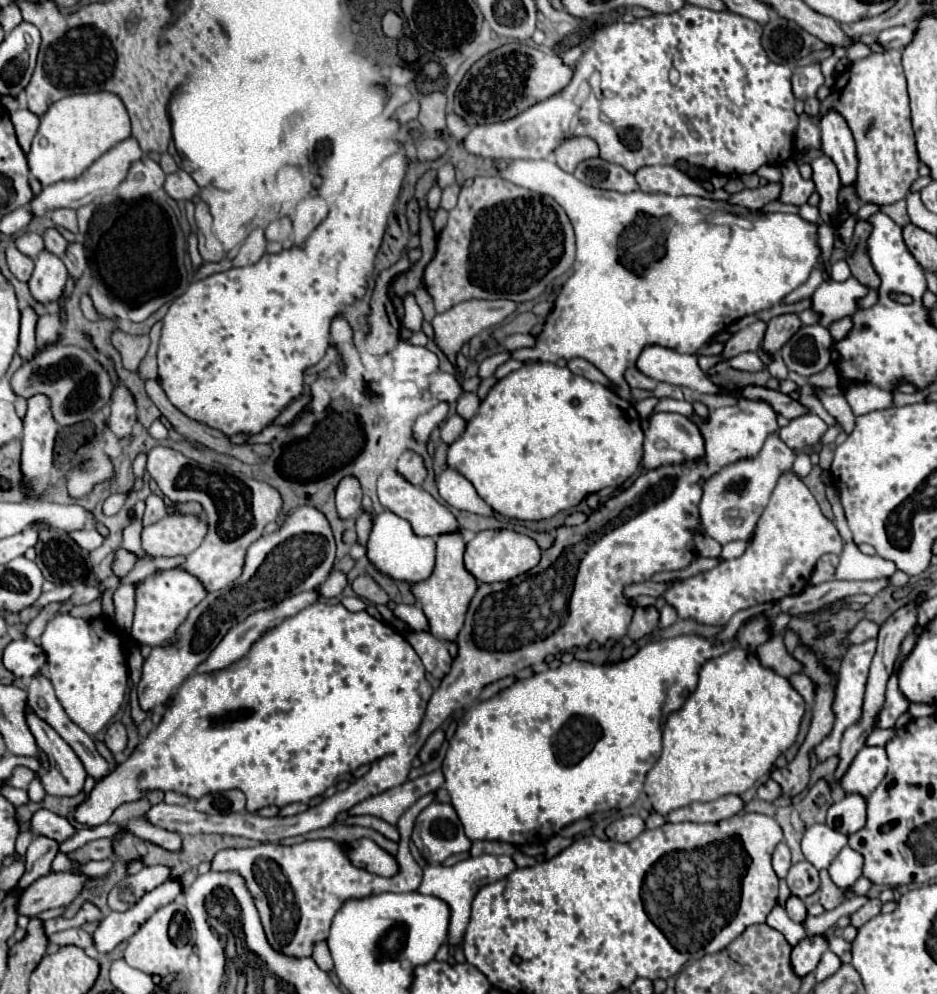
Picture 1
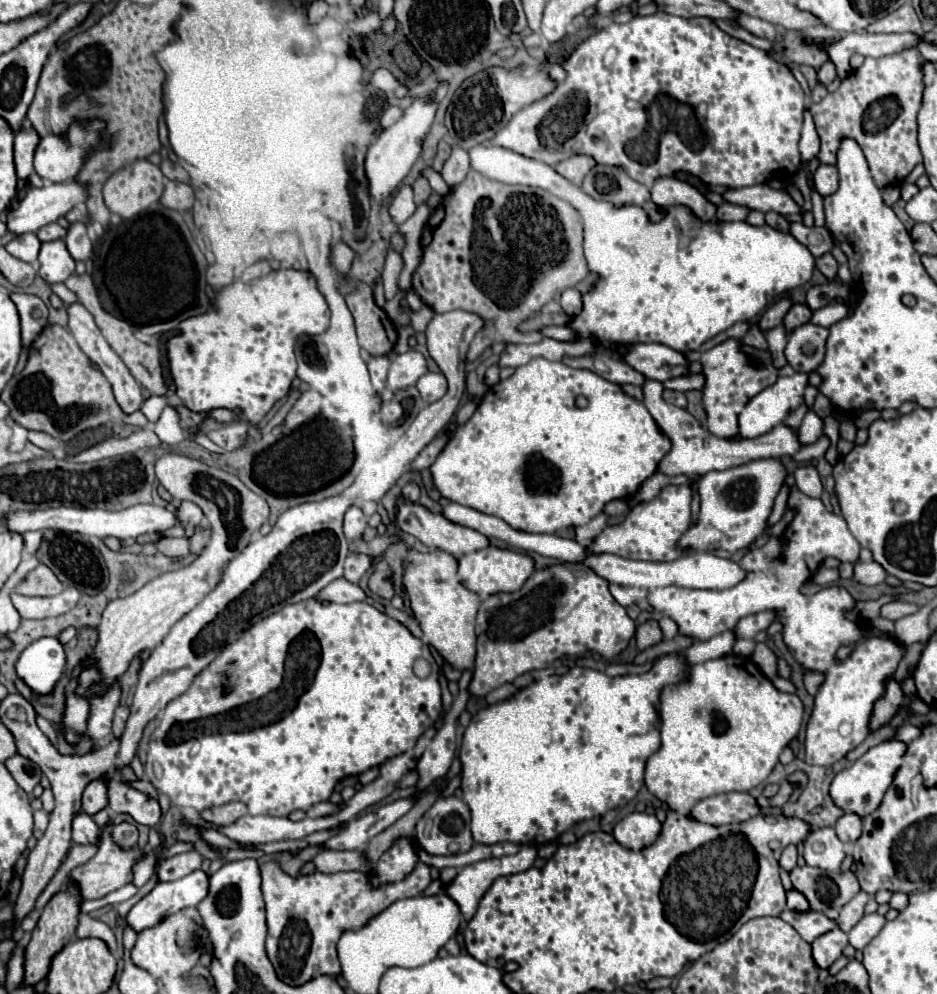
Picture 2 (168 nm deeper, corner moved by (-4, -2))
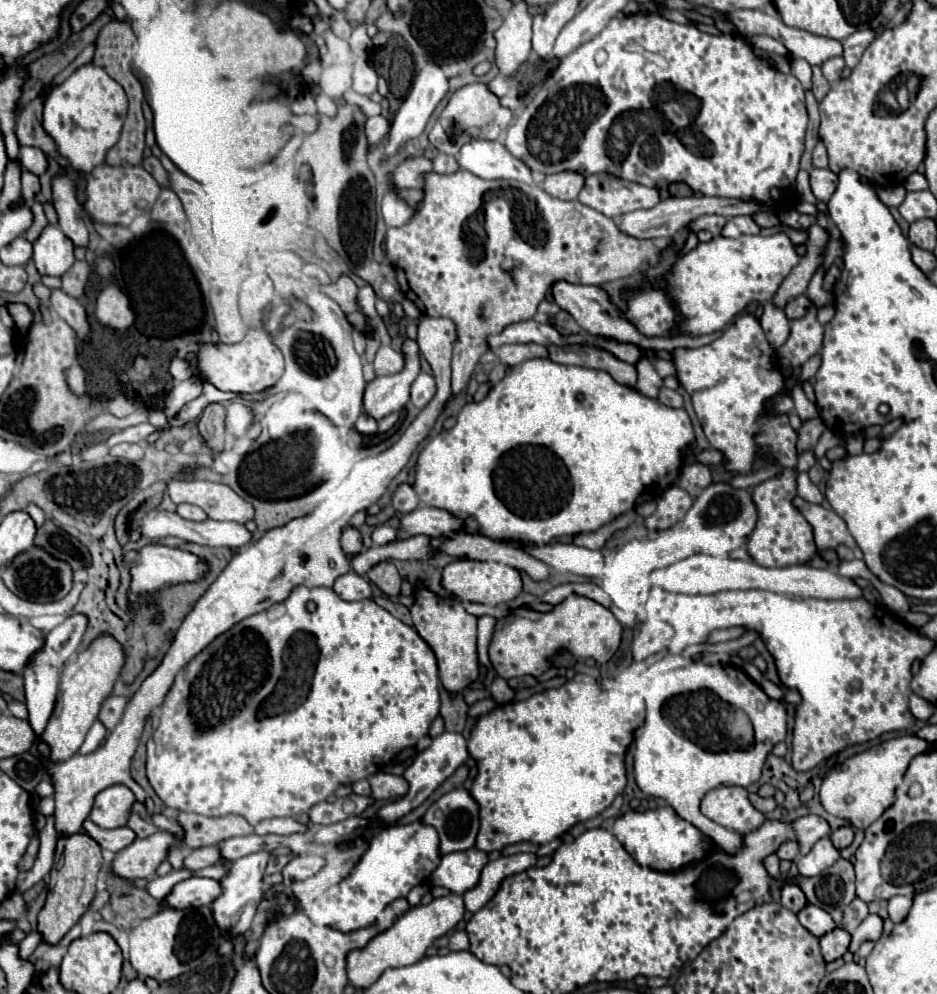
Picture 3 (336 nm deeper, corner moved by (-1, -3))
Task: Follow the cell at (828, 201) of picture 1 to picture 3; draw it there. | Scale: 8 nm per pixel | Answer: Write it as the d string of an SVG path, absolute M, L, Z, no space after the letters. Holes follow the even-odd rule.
M811 169L811 189L817 201L827 203L837 189L837 175L831 169Z

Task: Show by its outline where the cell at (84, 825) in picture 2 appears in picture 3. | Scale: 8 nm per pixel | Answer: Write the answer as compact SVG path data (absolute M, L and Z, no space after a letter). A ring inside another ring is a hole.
M85 821L83 829L87 835L91 835L103 849L109 849L113 853L119 853L121 849L129 847L135 841L135 831L131 831L129 827L117 827L117 829L101 829L97 827L93 821Z

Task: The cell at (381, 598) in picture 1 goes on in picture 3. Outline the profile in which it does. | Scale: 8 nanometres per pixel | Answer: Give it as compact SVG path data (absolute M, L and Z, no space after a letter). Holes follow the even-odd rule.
M391 561L385 563L377 563L375 567L371 567L367 571L367 579L371 583L375 583L385 595L389 597L397 597L399 595L399 587L401 587L401 577L397 573L397 567Z

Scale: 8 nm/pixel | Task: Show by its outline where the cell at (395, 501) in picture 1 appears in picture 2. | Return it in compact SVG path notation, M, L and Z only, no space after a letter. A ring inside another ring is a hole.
M398 496L396 506L398 506L398 514L396 514L398 516L398 526L402 528L402 532L418 538L420 542L426 542L426 546L446 550L454 556L460 556L460 554L466 554L466 552L476 552L476 550L482 550L482 548L488 546L488 538L484 534L480 534L476 530L468 530L466 526L454 524L454 522L448 522L448 518L444 518L442 514L434 514L422 504L408 502L404 496Z

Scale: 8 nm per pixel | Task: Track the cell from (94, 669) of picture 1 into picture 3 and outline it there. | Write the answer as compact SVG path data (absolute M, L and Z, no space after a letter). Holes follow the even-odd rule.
M95 721L93 727L89 729L89 733L87 733L87 737L85 737L79 753L81 753L81 755L87 755L87 753L93 753L95 749L99 749L99 745L101 745L103 739L105 739L105 733L107 733L107 729L103 727L103 723Z

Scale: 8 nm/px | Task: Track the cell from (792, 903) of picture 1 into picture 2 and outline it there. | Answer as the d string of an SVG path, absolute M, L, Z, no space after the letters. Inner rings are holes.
M790 890L788 892L788 910L794 910L794 912L808 912L810 906L808 906L808 900L796 892L796 890Z

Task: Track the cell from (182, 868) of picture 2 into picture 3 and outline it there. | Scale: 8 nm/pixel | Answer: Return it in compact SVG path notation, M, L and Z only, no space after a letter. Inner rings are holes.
M203 847L197 851L191 851L185 855L185 867L191 871L215 865L217 861L221 861L221 851L219 847Z

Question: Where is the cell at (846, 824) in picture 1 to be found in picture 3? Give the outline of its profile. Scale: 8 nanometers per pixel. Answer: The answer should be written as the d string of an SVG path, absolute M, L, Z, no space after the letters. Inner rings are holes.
M839 827L837 831L831 833L831 841L833 841L835 849L839 849L839 851L849 847L853 841L853 829L851 827Z

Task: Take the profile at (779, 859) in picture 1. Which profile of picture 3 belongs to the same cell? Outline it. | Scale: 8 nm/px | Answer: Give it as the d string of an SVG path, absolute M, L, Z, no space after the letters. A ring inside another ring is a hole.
M785 841L785 843L777 849L777 857L779 857L779 859L789 859L789 861L793 861L793 859L797 859L797 855L799 855L799 845L797 845L797 841Z

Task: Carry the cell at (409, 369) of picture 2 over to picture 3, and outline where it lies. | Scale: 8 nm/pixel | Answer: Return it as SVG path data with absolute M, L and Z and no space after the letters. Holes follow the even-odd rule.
M381 347L375 355L373 361L373 369L375 375L391 375L391 373L399 373L403 369L403 355L393 351L391 347Z

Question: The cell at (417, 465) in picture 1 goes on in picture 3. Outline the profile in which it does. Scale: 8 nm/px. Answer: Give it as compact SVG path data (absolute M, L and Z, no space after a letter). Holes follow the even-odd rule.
M401 483L393 493L393 503L391 505L393 505L395 513L405 515L405 513L411 513L419 507L419 497L409 483Z

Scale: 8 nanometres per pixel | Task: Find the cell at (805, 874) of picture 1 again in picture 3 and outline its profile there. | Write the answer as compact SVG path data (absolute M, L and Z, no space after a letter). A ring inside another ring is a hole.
M839 859L823 875L799 877L799 887L811 905L831 909L845 909L855 899L855 873L849 859Z

